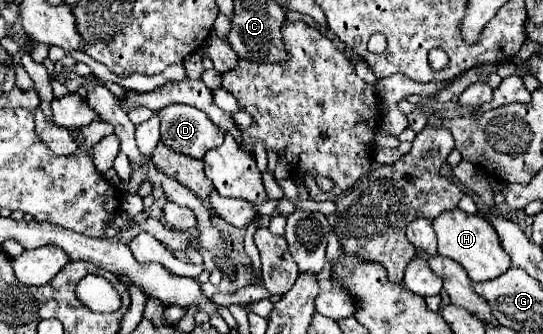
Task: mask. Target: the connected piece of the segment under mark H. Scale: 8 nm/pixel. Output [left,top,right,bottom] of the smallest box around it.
[434,209,510,283]

